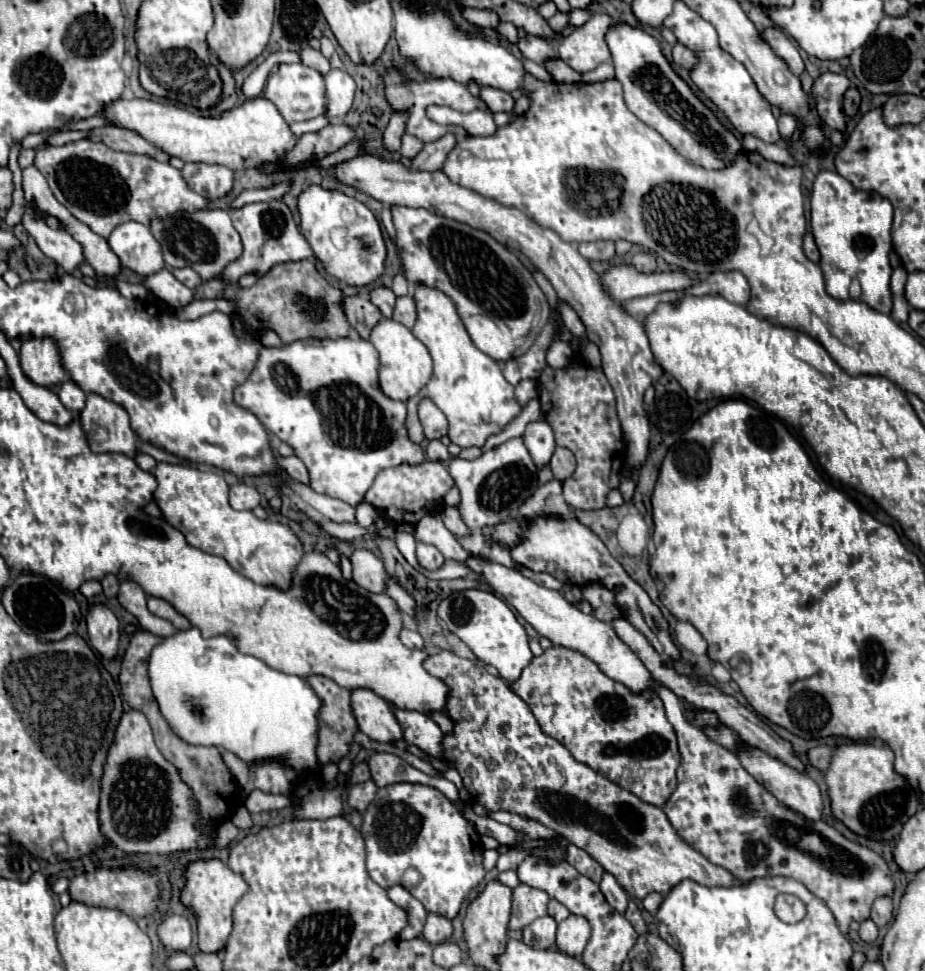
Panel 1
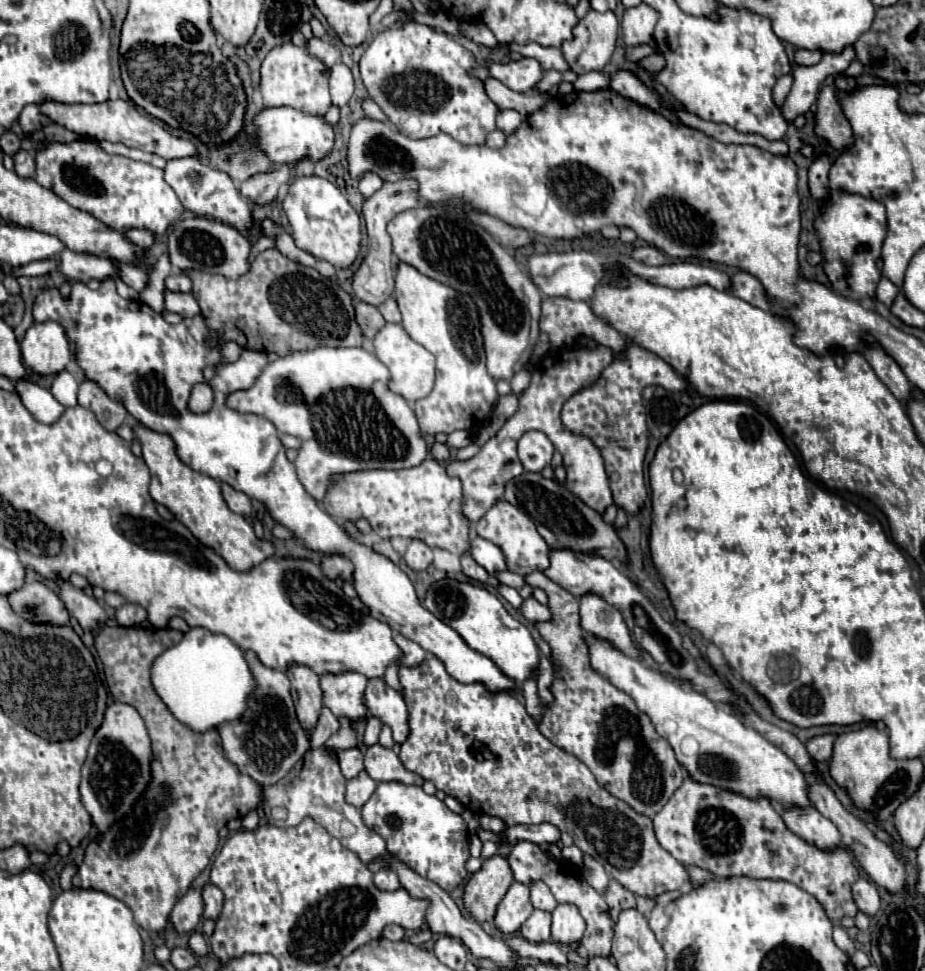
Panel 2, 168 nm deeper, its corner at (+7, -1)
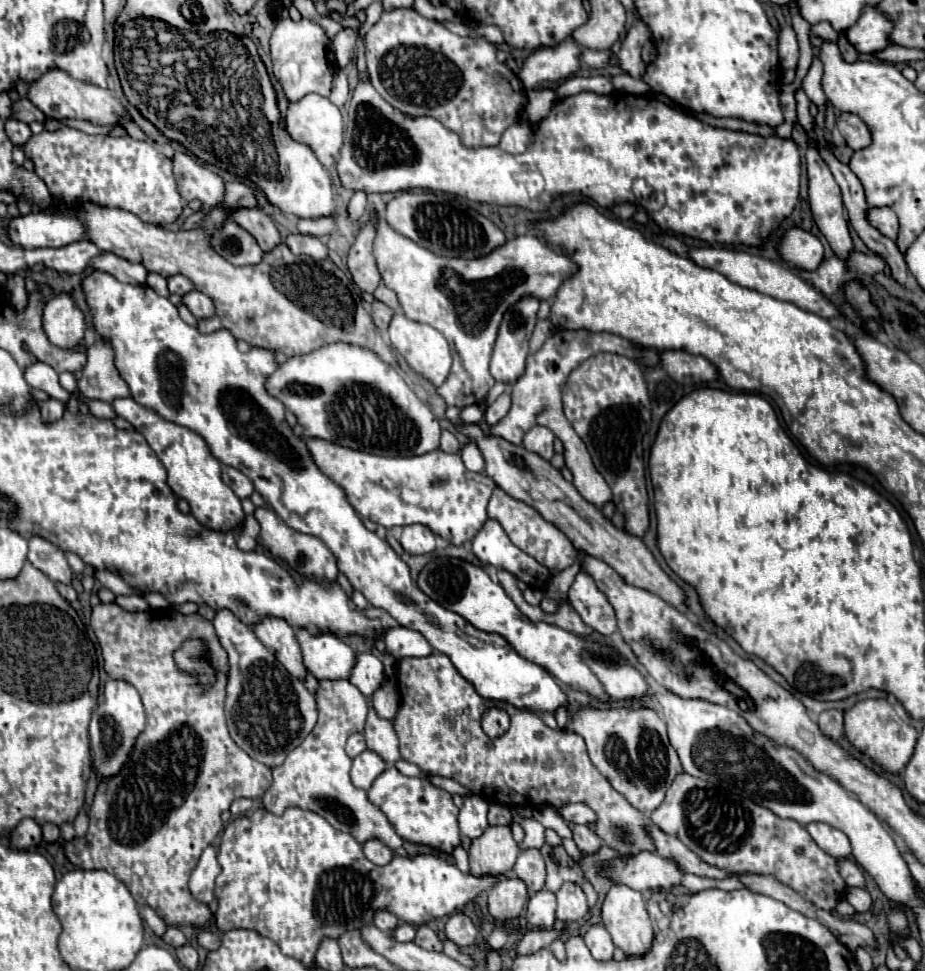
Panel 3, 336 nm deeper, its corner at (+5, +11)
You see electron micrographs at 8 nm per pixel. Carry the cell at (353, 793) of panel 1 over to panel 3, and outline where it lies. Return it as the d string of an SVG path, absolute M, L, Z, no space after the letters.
M363 751L359 757L353 759L351 767L351 781L359 789L369 789L371 783L387 769L387 763L375 751Z

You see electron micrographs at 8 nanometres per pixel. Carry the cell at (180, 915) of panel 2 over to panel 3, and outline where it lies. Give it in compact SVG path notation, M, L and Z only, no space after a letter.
M209 845L195 871L191 873L191 881L189 881L189 889L193 893L195 899L203 901L203 903L211 903L213 901L213 889L215 889L215 877L219 875L219 863L217 863L217 847Z

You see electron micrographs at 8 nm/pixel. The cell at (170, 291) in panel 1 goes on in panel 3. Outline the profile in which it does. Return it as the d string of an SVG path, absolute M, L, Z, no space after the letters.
M191 291L183 297L183 305L197 317L197 319L209 319L215 315L215 305L213 301L201 293L201 291Z

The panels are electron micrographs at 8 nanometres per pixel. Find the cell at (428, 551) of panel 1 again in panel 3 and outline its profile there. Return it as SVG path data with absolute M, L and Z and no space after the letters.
M419 523L405 525L399 543L411 555L425 555L435 549L435 533Z

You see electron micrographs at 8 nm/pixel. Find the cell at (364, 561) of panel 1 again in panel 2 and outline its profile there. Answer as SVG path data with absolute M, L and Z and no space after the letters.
M329 555L321 561L321 569L323 573L329 577L329 579L345 579L349 581L353 577L353 563L347 559L347 557L341 557L341 555Z

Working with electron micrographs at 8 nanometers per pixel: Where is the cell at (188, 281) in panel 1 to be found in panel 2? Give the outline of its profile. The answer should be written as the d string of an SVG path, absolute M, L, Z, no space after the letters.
M177 273L177 275L169 275L165 279L165 287L169 291L185 291L189 293L191 291L191 279L185 275L185 273Z

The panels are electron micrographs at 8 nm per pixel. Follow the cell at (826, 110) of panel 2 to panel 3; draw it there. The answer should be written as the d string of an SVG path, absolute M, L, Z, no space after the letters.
M841 113L837 117L837 129L843 135L843 139L847 141L847 145L855 151L871 145L871 131L867 129L867 125L857 115Z

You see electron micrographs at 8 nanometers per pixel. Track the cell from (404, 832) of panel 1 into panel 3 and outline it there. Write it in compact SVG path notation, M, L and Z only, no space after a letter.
M389 767L373 781L367 797L375 807L379 807L385 813L385 817L389 819L391 827L399 837L413 843L429 845L445 853L451 853L453 847L461 845L461 835L457 825L459 809L455 807L447 791L417 777L405 777L395 767Z

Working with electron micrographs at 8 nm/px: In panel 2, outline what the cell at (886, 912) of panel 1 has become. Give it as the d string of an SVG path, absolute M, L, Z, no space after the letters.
M859 879L853 885L853 897L855 897L855 903L857 903L859 911L863 911L869 917L873 917L879 911L879 907L881 907L877 885L873 885L873 881Z

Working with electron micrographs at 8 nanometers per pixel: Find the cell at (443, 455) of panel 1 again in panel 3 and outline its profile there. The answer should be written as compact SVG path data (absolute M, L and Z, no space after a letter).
M443 431L441 435L441 449L447 451L447 453L459 453L459 441L457 437L451 433L451 431Z

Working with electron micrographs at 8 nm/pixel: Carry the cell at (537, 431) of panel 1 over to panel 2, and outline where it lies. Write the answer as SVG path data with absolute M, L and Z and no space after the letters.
M541 431L523 433L521 439L517 441L517 449L525 471L533 473L539 473L543 467L547 467L553 457L553 445L549 437Z

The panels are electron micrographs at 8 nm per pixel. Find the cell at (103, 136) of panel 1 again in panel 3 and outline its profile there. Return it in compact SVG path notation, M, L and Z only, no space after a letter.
M21 97L19 101L13 101L13 105L11 105L11 113L13 113L13 117L15 119L19 119L19 121L23 121L23 123L31 123L31 121L45 121L47 117L45 117L45 113L43 111L39 111L29 99L25 99L25 97Z

